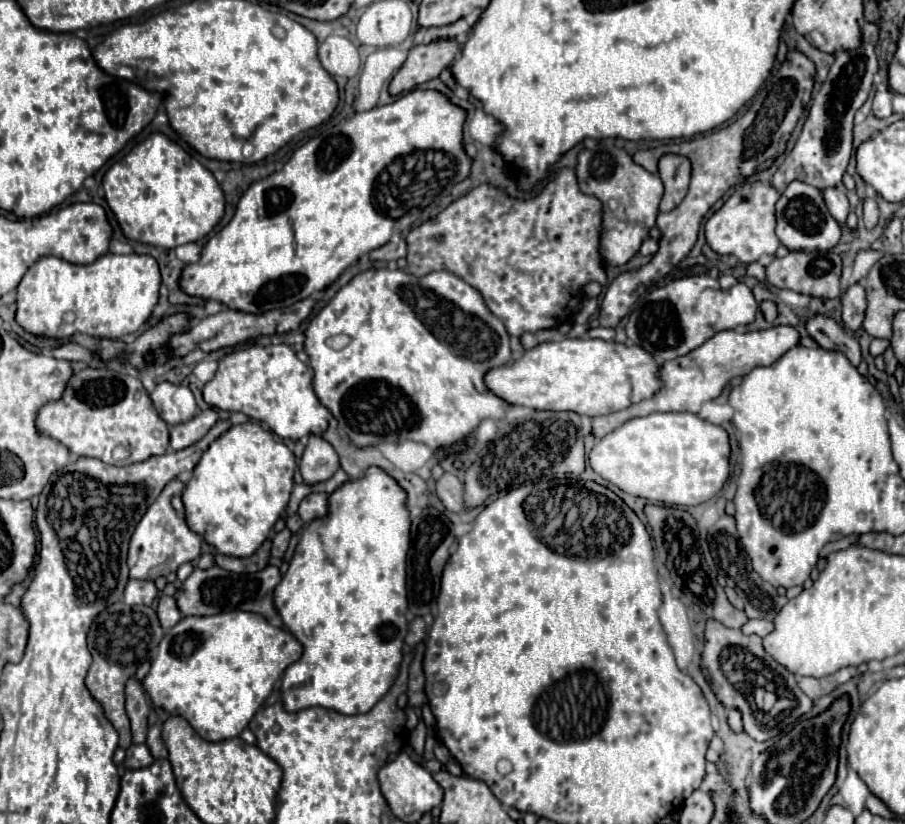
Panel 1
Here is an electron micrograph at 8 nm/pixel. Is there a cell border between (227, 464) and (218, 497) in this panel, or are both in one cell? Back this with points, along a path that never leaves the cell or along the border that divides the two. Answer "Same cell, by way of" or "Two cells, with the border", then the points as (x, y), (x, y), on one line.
Same cell, by way of (209, 483)

